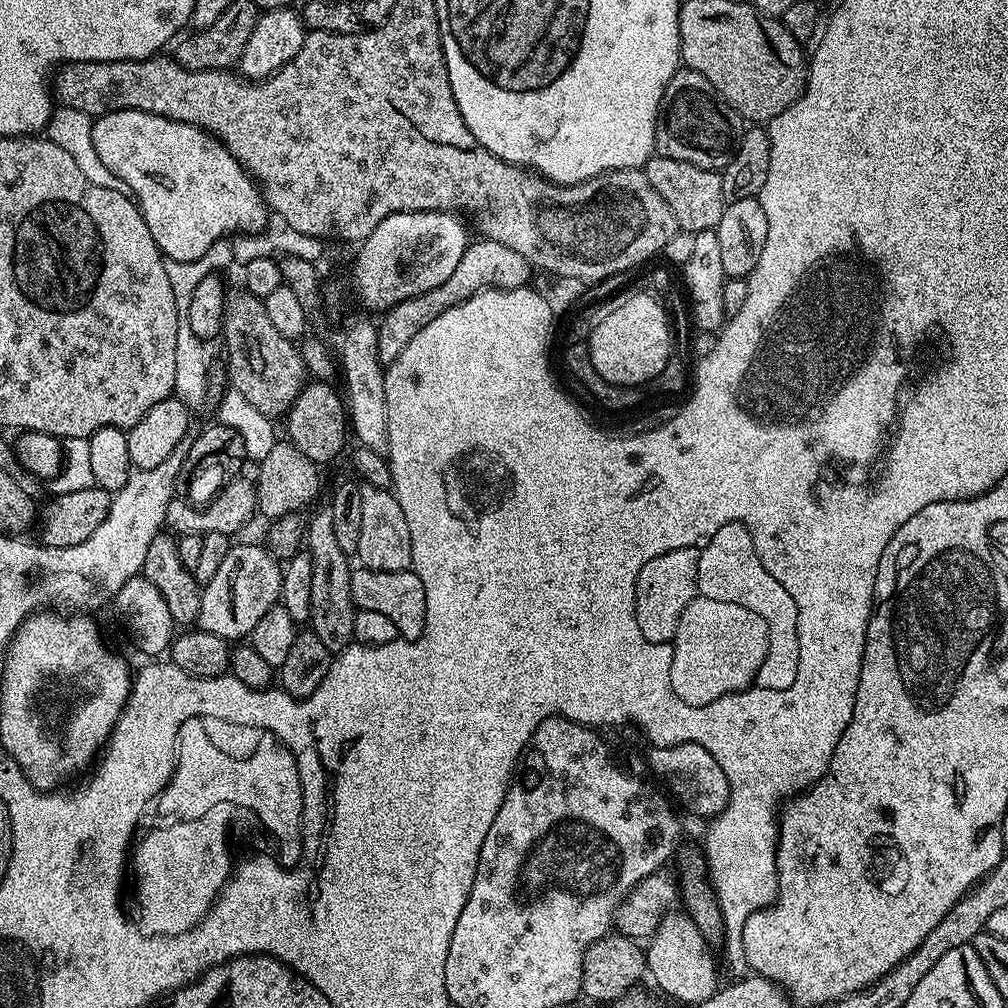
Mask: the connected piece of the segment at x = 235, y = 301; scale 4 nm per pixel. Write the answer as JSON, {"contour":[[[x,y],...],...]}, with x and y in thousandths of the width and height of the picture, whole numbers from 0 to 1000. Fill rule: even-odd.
{"contour":[[[241,284],[227,285],[222,296],[222,324],[220,326],[220,338],[226,348],[226,381],[232,387],[236,387],[248,399],[249,402],[269,415],[285,414],[288,403],[296,395],[304,380],[302,360],[298,354],[298,346],[291,338],[285,337],[281,331],[268,319],[264,313],[262,299],[248,292]]]}

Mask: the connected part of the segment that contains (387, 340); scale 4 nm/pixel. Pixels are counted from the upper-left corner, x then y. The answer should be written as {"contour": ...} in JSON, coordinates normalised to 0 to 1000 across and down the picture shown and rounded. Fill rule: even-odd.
{"contour":[[[479,236],[467,239],[452,267],[445,276],[442,276],[442,279],[438,280],[438,284],[421,289],[417,293],[412,293],[411,296],[401,297],[378,313],[380,315],[374,320],[373,327],[377,360],[381,363],[389,361],[407,339],[407,335],[411,335],[419,323],[429,319],[435,312],[440,311],[446,304],[464,298],[469,292],[480,289],[481,286],[521,285],[527,279],[526,272],[528,272],[528,265],[525,259],[518,256],[516,252],[510,252],[510,248],[506,248],[504,244]]]}

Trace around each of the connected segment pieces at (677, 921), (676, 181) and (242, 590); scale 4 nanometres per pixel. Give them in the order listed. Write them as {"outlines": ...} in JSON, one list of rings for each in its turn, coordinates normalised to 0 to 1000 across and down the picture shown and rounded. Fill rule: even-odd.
{"outlines":[[[[668,903],[662,905],[657,915],[649,923],[641,937],[641,964],[663,987],[679,996],[692,998],[700,994],[712,982],[710,976],[710,952],[702,932],[692,923],[692,919],[682,905]]],[[[649,153],[638,166],[638,171],[653,188],[657,200],[665,204],[672,223],[681,230],[704,230],[709,228],[718,211],[719,198],[716,190],[715,172],[705,167],[693,167],[673,157],[661,157]]],[[[231,539],[220,562],[216,562],[216,566],[212,568],[212,573],[201,580],[198,588],[200,605],[196,605],[194,614],[197,626],[216,629],[227,637],[238,637],[249,632],[260,609],[264,609],[264,605],[268,605],[277,596],[279,566],[279,557],[265,543]]]]}

